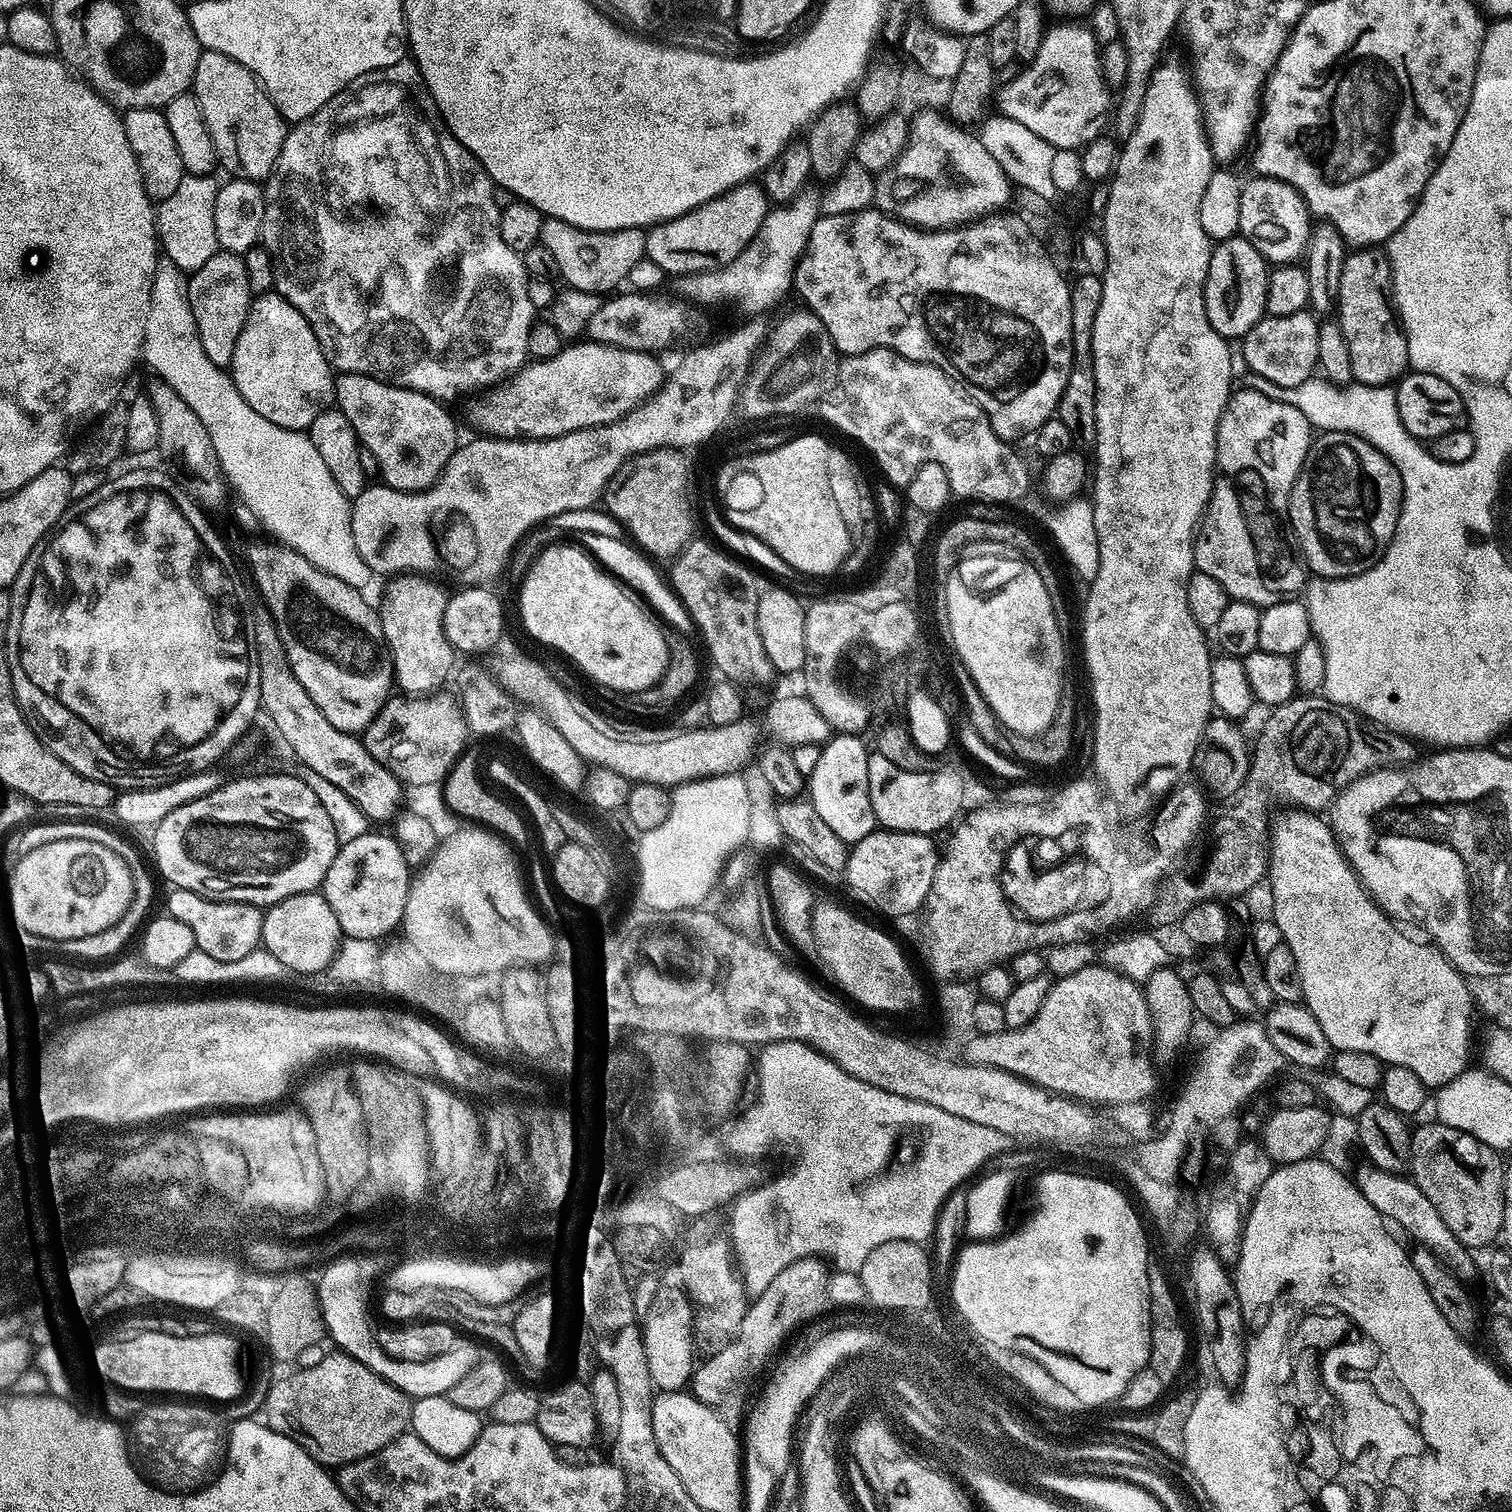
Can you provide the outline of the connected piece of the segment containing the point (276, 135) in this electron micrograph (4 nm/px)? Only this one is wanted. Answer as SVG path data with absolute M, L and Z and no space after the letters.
M204 50L201 51L198 66L194 70L191 91L198 106L202 106L202 118L206 122L206 130L210 130L219 167L225 168L229 172L227 175L237 180L267 181L284 145L286 122L278 114L274 102L270 102L254 73L246 70L246 66L234 62L234 58L226 58L226 54Z

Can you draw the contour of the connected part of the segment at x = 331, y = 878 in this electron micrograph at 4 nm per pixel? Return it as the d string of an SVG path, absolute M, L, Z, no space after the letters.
M375 830L337 847L334 862L326 870L322 891L345 937L379 941L391 928L401 925L410 887L408 860L404 855L405 849L395 835L383 836Z

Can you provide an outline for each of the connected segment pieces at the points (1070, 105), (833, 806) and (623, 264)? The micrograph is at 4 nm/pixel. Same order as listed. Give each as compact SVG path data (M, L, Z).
M1087 23L1056 24L1047 29L1042 38L1037 57L1023 69L1021 76L1013 75L999 89L998 108L1006 116L1014 117L1026 130L1034 130L1049 146L1082 150L1091 140L1101 139L1103 130L1110 124L1110 113L1114 108L1113 89L1104 75L1102 45Z
M856 734L833 735L832 739L821 747L818 766L814 766L806 784L807 795L814 808L818 810L818 814L822 814L822 820L830 826L830 830L834 830L834 834L838 834L838 838L842 838L849 846L866 838L878 828L876 815L870 806L870 782L866 778L866 762L870 748L869 745L864 745L860 739L861 737Z
M548 218L545 219L542 228L540 243L544 244L546 250L550 250L551 256L558 261L560 280L568 283L566 285L569 289L578 292L608 294L619 289L621 287L619 284L639 266L640 260L645 259L646 232L642 228L619 228L613 232L583 232L581 228L575 228L561 220Z

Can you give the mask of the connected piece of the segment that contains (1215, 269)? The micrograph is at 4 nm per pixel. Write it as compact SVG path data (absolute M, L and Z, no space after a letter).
M1239 234L1213 247L1204 279L1204 305L1210 326L1214 326L1220 336L1242 338L1266 315L1269 271L1270 265L1264 255Z

